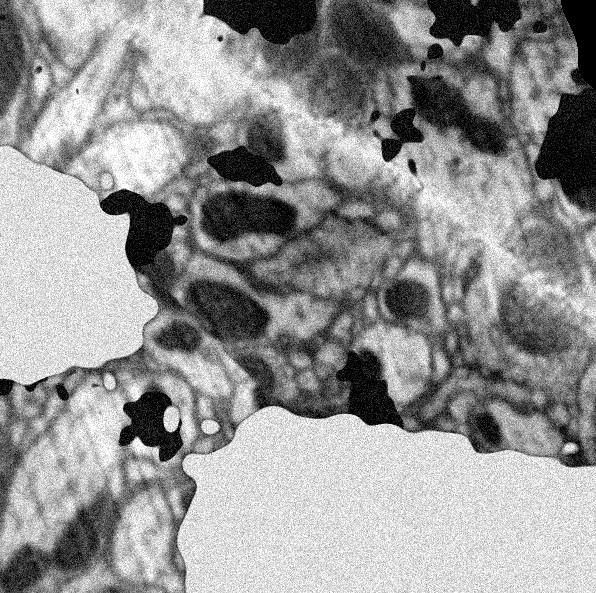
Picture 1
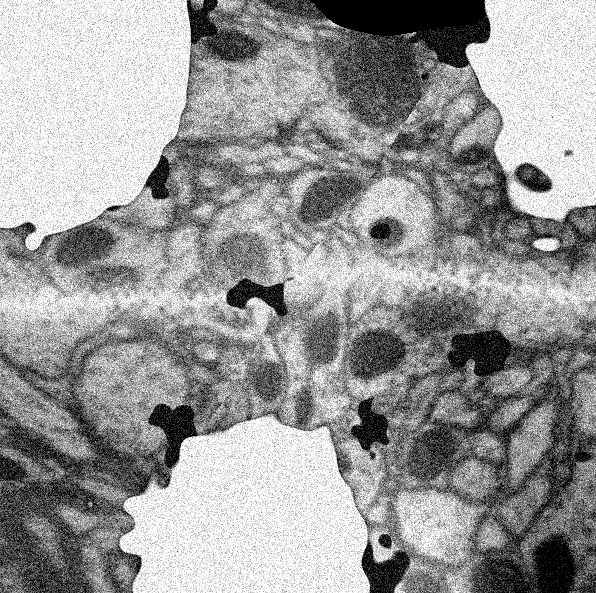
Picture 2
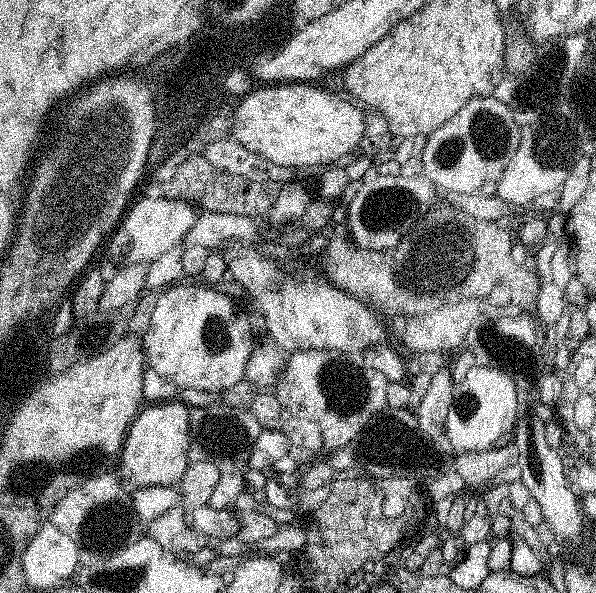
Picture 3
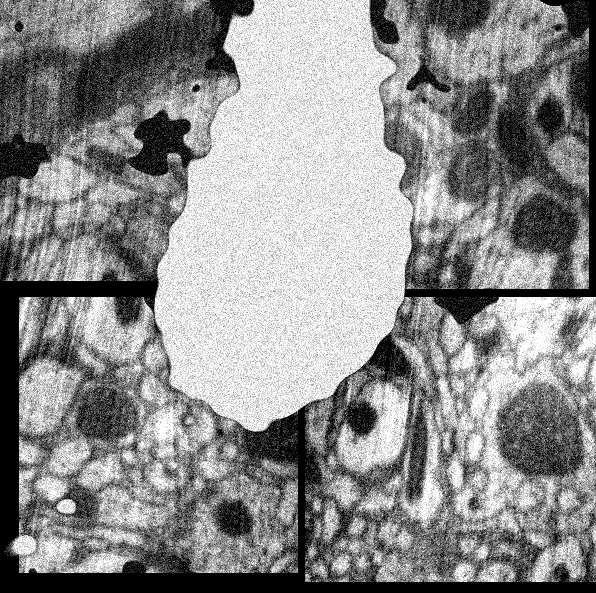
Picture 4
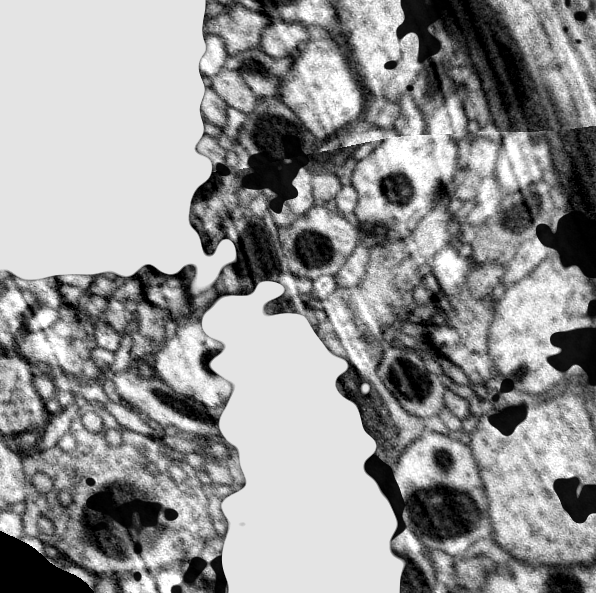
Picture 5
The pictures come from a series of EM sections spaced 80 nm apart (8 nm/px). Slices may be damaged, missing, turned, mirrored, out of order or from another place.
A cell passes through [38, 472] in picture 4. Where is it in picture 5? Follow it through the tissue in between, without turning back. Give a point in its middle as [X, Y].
[238, 27]

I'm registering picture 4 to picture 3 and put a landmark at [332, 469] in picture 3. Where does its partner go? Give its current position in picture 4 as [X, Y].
[225, 464]

